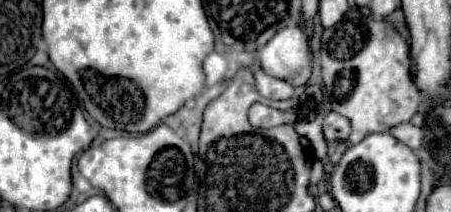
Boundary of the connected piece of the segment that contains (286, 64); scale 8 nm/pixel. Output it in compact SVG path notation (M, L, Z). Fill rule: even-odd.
M301 27L281 29L281 33L277 33L277 37L273 37L273 41L269 41L269 45L259 49L259 61L261 61L261 55L263 55L263 71L269 73L271 77L289 81L293 87L305 85L309 81L309 75L311 75L309 45L305 41L305 33Z

